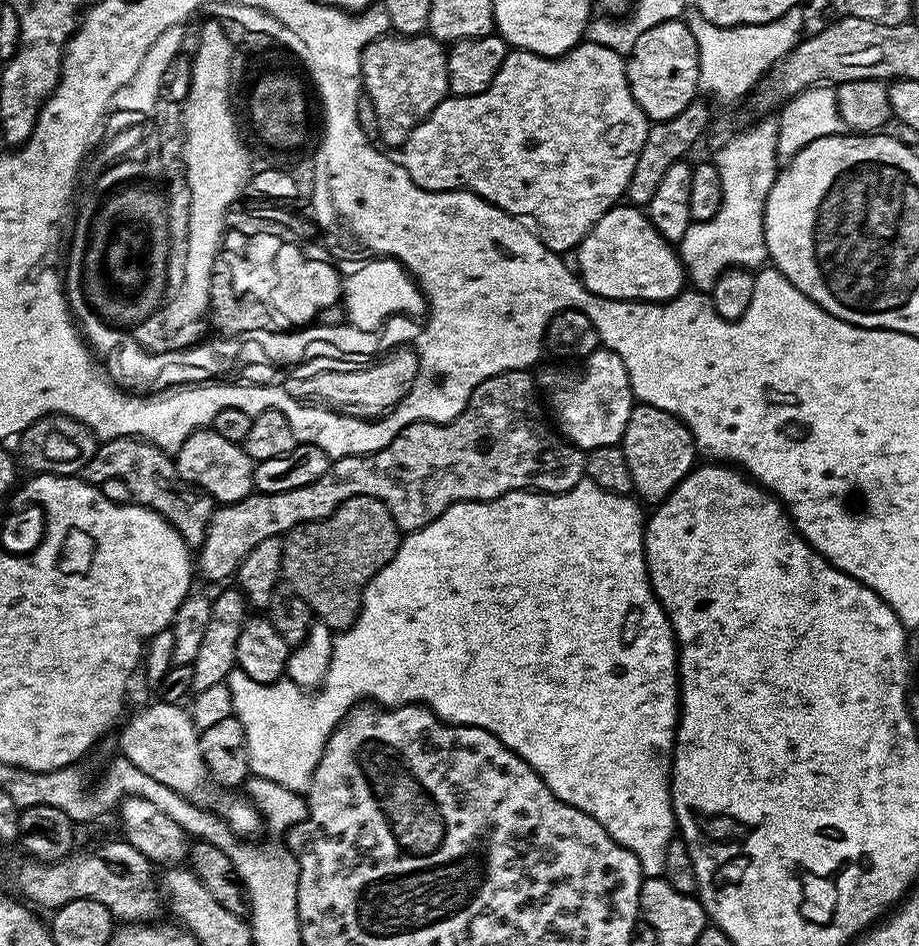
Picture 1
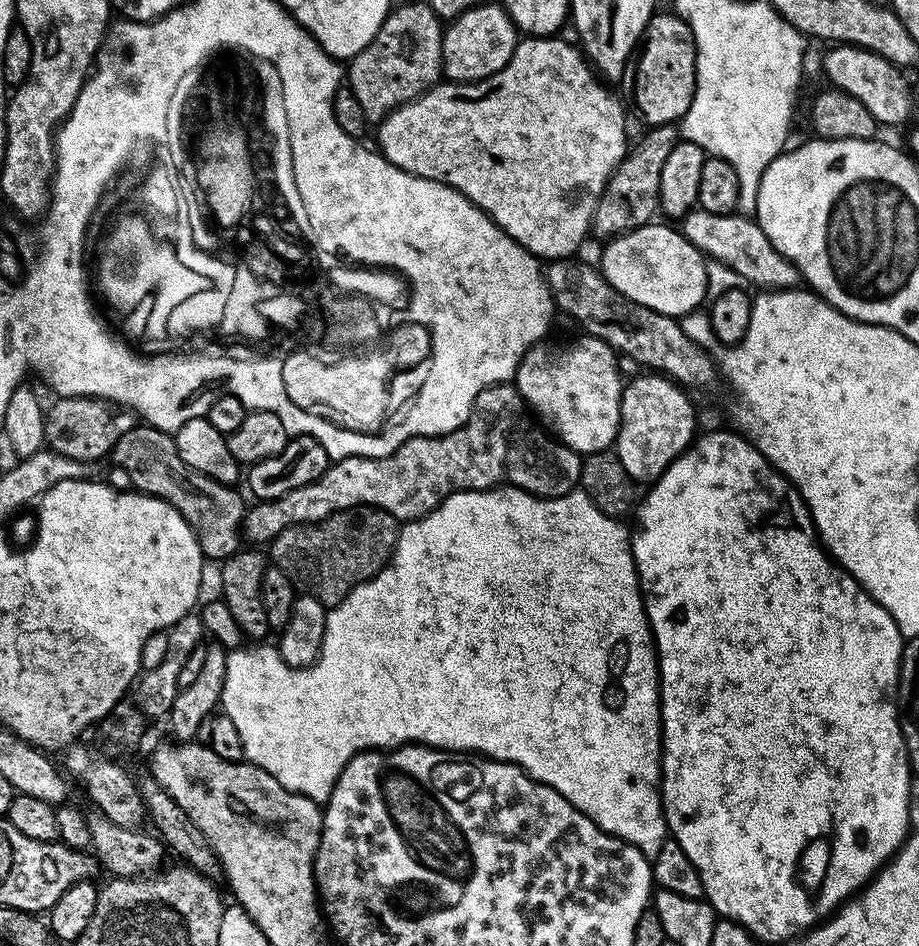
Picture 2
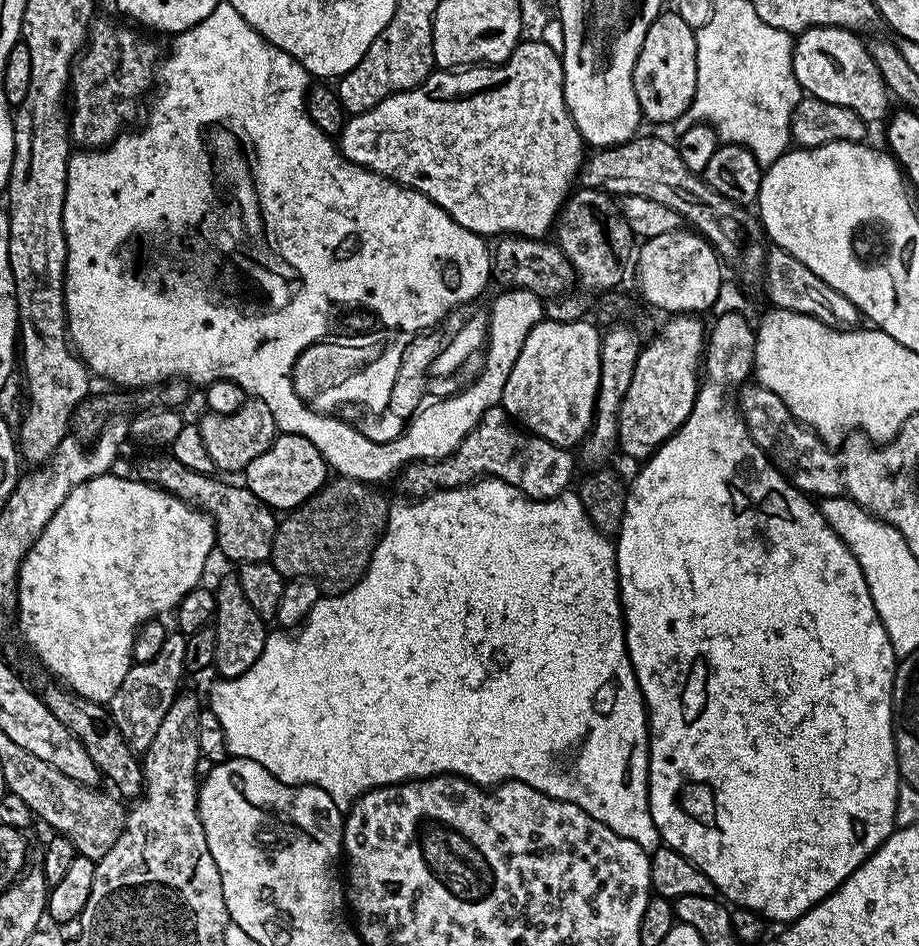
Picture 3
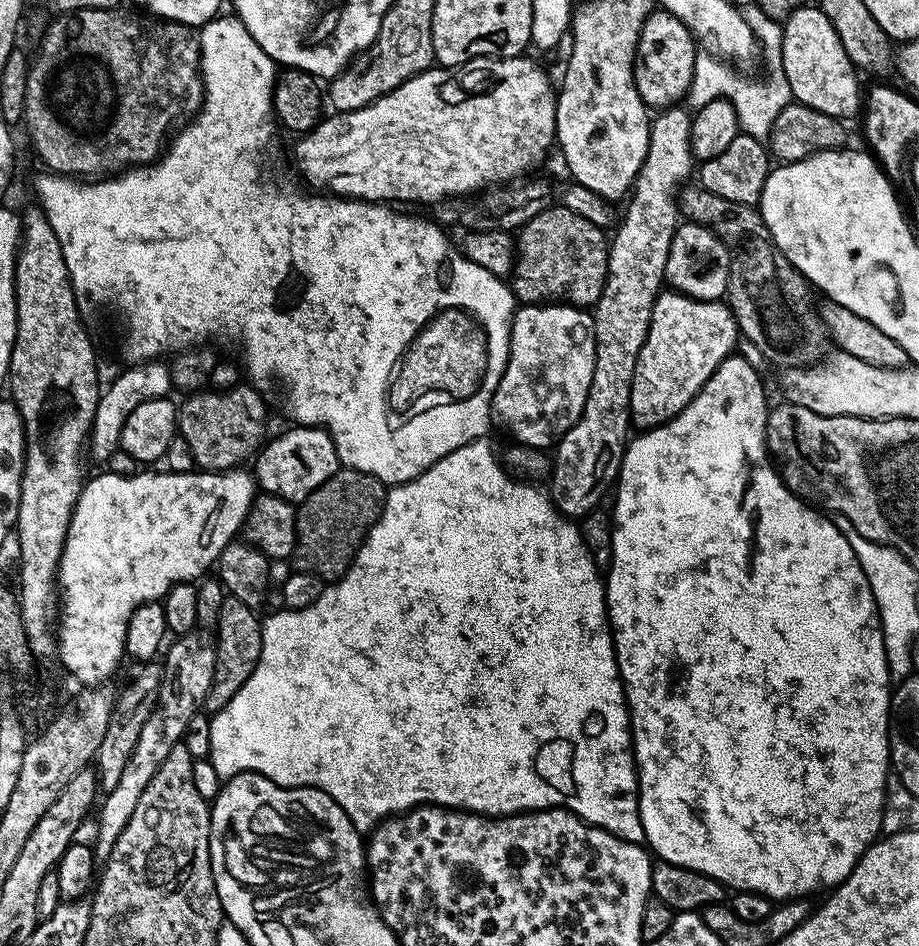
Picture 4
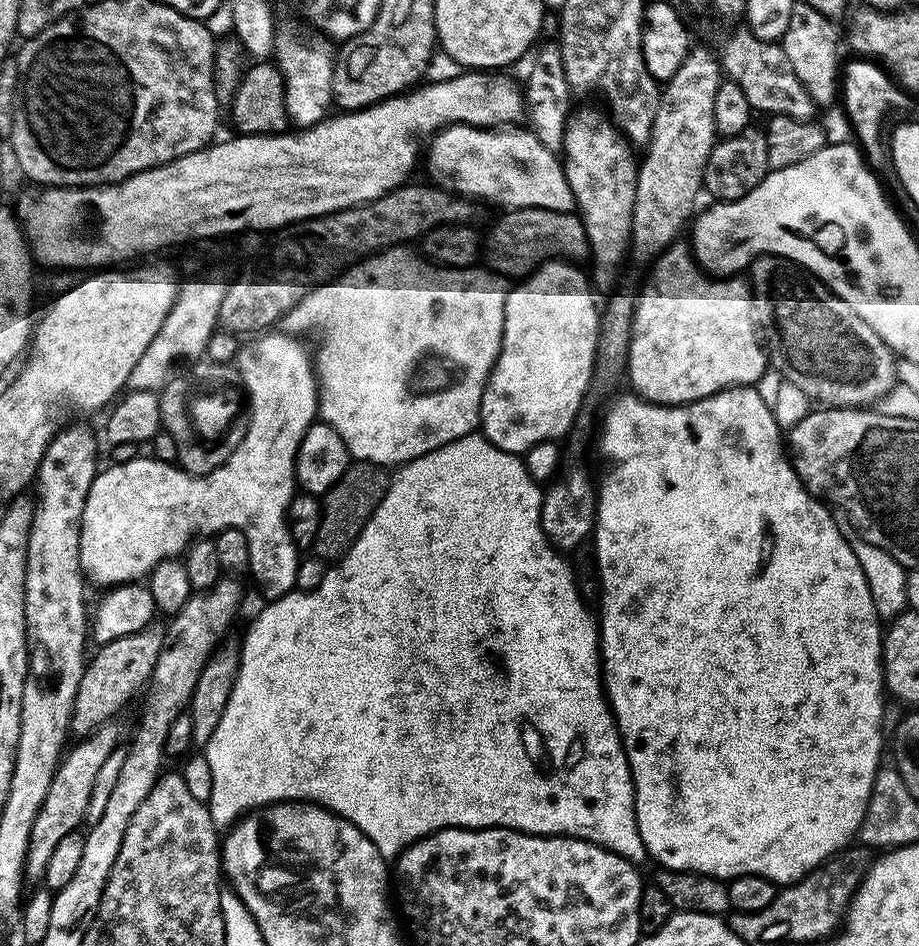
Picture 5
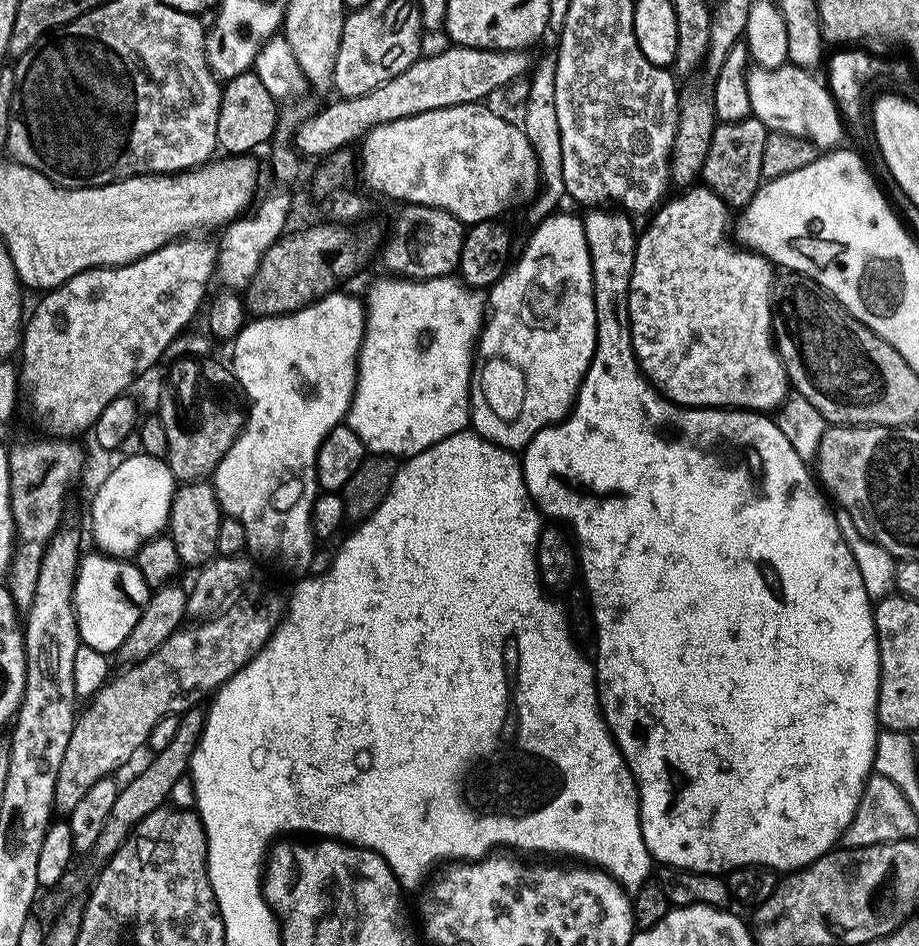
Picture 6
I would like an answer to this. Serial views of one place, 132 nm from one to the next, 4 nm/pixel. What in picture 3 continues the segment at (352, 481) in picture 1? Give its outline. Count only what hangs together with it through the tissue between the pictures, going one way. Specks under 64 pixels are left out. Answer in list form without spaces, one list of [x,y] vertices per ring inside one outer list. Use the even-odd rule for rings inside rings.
[[[491,406],[450,456],[440,460],[414,460],[404,465],[402,477],[408,491],[405,493],[412,498],[427,496],[442,488],[463,488],[477,480],[491,478],[522,490],[534,500],[552,500],[569,491],[571,484],[568,483],[576,468],[577,461],[569,449],[521,428],[502,406]]]

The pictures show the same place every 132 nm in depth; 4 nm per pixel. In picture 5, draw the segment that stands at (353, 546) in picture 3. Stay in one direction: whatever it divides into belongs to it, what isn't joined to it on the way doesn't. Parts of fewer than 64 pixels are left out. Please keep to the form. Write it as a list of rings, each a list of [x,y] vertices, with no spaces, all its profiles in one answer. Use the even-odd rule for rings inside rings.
[[[357,463],[349,467],[343,478],[330,491],[323,493],[318,534],[311,547],[317,557],[325,562],[338,562],[351,550],[362,534],[366,522],[380,504],[380,499],[386,494],[390,476],[384,472],[387,471],[379,464]]]

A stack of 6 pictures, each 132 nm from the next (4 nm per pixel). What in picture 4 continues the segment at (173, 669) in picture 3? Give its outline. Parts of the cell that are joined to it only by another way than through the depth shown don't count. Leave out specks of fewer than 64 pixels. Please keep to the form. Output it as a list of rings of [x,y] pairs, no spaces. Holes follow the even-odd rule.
[[[148,662],[128,685],[119,689],[116,705],[110,714],[110,726],[106,726],[106,738],[102,738],[102,746],[98,750],[94,767],[98,773],[98,784],[105,793],[118,786],[118,778],[122,778],[122,770],[126,762],[130,762],[130,754],[134,754],[134,745],[138,742],[138,734],[142,734],[142,726],[146,726],[146,718],[150,718],[156,695],[160,689],[161,665]]]

